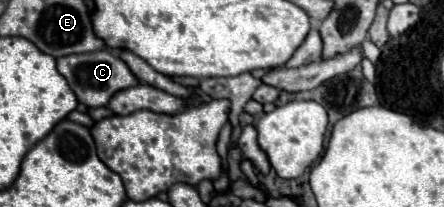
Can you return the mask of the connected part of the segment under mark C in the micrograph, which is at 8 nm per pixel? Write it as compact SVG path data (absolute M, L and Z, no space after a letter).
M108 48L90 52L90 54L70 54L66 58L58 58L56 60L56 68L58 72L66 78L68 86L72 88L72 92L76 94L78 102L90 106L90 108L98 108L98 106L106 106L108 100L130 86L136 86L138 80L136 76L130 72L130 68Z

